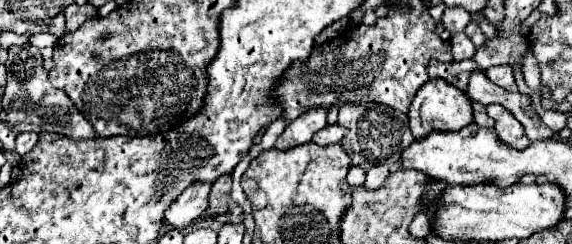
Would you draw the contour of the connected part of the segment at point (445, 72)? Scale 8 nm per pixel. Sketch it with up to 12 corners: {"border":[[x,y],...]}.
{"border":[[476,61],[430,63],[428,75],[444,79],[460,91],[480,71]]}

